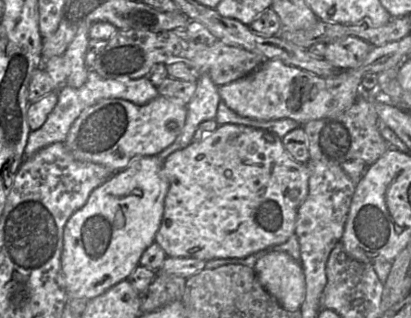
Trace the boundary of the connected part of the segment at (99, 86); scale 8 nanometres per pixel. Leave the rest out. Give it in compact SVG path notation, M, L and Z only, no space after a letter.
M88 68L86 82L79 88L64 85L58 90L58 101L41 128L31 131L24 150L24 161L34 156L43 148L56 143L64 142L71 126L79 115L87 108L103 99L119 98L131 101L136 105L144 105L160 94L157 87L148 76L138 79L108 79L100 76L94 69Z

